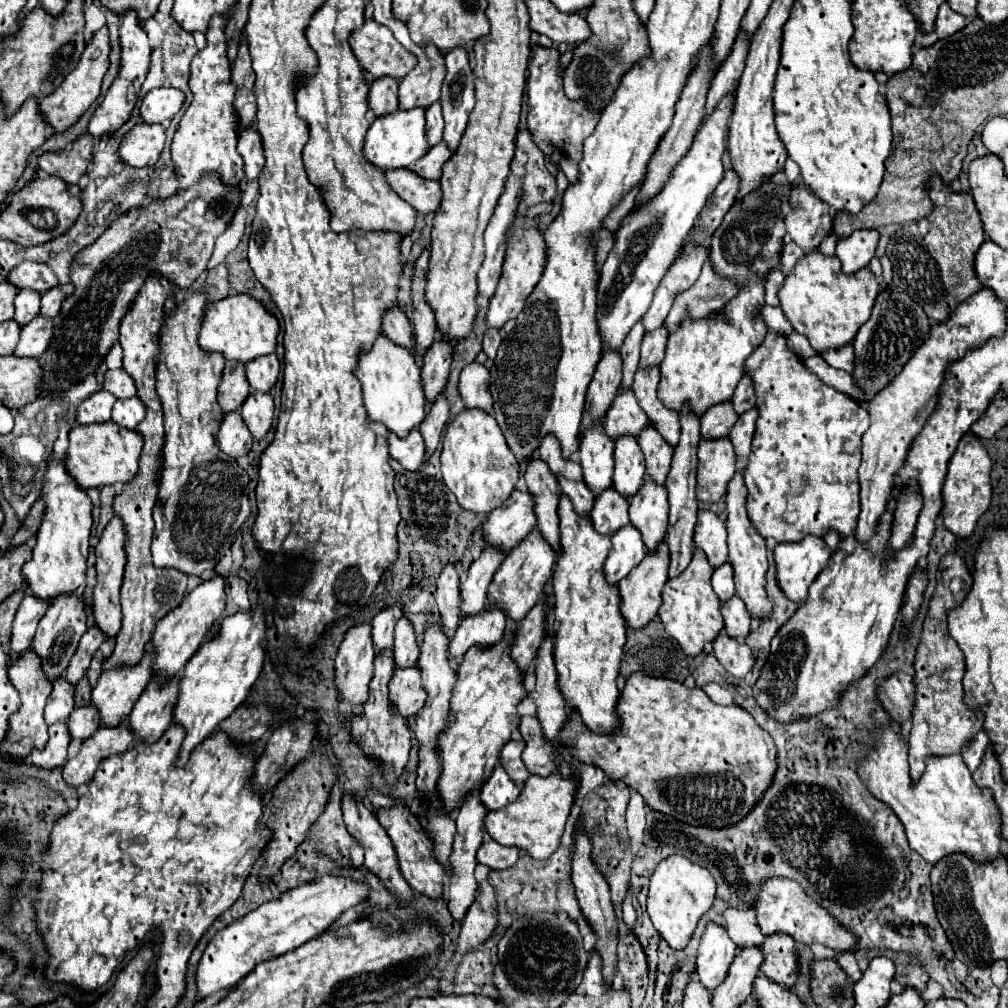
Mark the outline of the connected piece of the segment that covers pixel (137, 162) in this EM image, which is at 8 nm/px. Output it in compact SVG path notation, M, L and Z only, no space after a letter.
M135 125L121 141L119 155L129 167L151 167L157 163L165 145L163 125Z

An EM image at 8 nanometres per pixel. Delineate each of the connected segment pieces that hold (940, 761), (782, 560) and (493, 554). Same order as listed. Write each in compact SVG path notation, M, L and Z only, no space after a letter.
M893 725L881 727L879 739L873 743L871 751L857 759L857 773L863 785L869 789L869 793L889 805L893 813L899 817L899 821L905 827L909 847L917 851L925 861L937 863L941 857L949 853L965 853L973 861L987 863L993 861L999 855L999 813L993 803L989 789L979 789L975 781L971 779L971 773L963 759L959 755L945 755L945 757L931 757L927 759L925 773L919 777L919 781L913 781L909 775L909 763L907 763L907 741L895 733Z
M809 535L797 543L777 543L775 563L783 593L795 603L805 601L809 585L827 567L829 559L831 549L821 537Z
M483 549L481 557L473 561L473 565L467 571L467 579L461 581L459 593L461 593L461 617L477 615L487 605L487 587L493 579L493 573L501 565L505 555L497 549Z

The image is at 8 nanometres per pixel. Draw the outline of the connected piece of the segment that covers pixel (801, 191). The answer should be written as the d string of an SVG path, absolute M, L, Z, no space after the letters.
M797 177L793 181L793 213L785 217L787 233L791 239L807 253L817 251L817 245L829 235L831 231L831 209L823 201L817 201L813 193L809 193L809 187Z

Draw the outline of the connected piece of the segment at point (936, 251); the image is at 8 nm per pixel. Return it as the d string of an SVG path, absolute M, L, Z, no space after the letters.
M931 175L927 191L933 201L933 211L921 221L903 225L889 239L885 255L893 263L893 285L903 287L925 309L929 319L945 321L959 303L981 289L973 271L973 259L985 241L985 231L973 197L963 189L945 185L939 175Z

